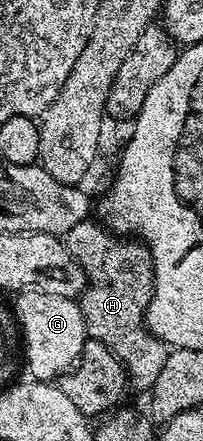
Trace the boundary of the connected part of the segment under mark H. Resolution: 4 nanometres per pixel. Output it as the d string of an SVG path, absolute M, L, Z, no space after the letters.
M92 220L74 223L62 237L84 272L86 284L78 298L84 326L91 340L103 343L120 360L131 388L151 390L170 352L169 346L150 332L144 319L154 291L152 256L139 240L125 239L99 220Z

